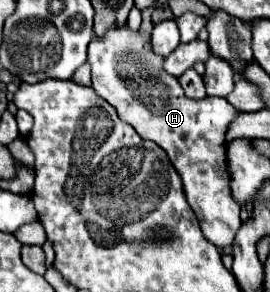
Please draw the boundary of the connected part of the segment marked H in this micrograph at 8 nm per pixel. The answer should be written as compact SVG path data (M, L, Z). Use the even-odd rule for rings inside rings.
M125 25L125 27L113 27L113 29L109 29L109 31L107 31L107 33L103 35L103 37L93 37L93 39L91 39L91 43L89 43L89 59L87 59L87 61L89 61L89 65L91 65L91 81L93 81L93 89L97 91L97 95L99 95L101 99L105 99L105 101L107 101L109 105L113 105L113 107L115 107L115 111L117 111L117 115L119 115L119 119L121 119L121 121L125 121L127 125L131 125L131 127L133 127L133 129L135 129L135 131L139 133L139 137L141 137L141 139L149 139L149 141L153 141L153 143L157 143L157 145L159 145L159 147L161 147L161 149L163 149L163 151L165 151L165 153L169 155L169 159L171 159L171 163L173 163L173 167L177 169L177 173L179 173L179 175L181 175L181 179L183 179L183 189L185 189L185 195L187 195L187 203L189 203L189 205L191 205L191 209L195 211L195 215L197 215L197 219L199 219L199 225L201 225L201 231L203 231L203 235L205 235L205 239L207 239L207 241L211 241L211 243L213 243L215 247L227 247L227 245L231 245L231 243L233 243L233 239L235 239L235 235L237 235L237 231L239 231L239 227L241 227L241 217L239 217L239 211L241 211L241 207L239 207L239 205L235 203L235 199L231 197L231 189L229 189L229 175L227 175L227 167L225 167L225 133L227 133L227 127L231 125L231 121L233 121L233 119L235 119L235 117L239 115L239 109L235 109L235 107L233 107L231 103L227 103L227 99L223 99L223 97L203 97L203 99L189 99L189 97L187 97L187 95L183 93L183 87L181 87L181 85L177 83L177 77L173 77L173 75L169 75L169 73L167 73L167 71L163 69L163 61L165 61L165 57L161 57L161 55L157 55L157 53L153 53L153 49L151 49L151 37L149 37L149 35L145 35L145 33L141 33L141 31L131 31L131 29L127 27L127 25ZM129 61L143 61L143 69L145 69L145 77L143 77L143 75L141 75L141 73L137 71L137 67L133 67L133 65L137 65L137 63L129 63ZM139 77L143 77L143 87L139 87L139 91L137 91L137 87L135 87L133 83L135 83L135 81L139 83L139 81L141 81Z

